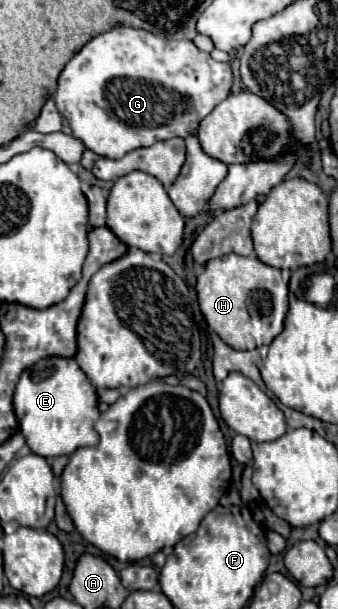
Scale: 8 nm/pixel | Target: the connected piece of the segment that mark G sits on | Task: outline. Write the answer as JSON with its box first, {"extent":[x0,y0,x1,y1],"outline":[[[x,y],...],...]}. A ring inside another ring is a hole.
{"extent":[55,25,231,159],"outline":[[[121,25],[93,37],[65,65],[57,79],[55,105],[59,113],[67,117],[73,137],[77,137],[87,149],[101,157],[121,159],[133,149],[195,133],[201,119],[209,115],[215,105],[227,99],[231,83],[231,65],[215,61],[209,53],[197,49],[193,41],[161,39],[145,29]]]}

